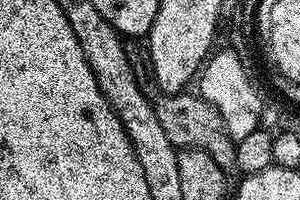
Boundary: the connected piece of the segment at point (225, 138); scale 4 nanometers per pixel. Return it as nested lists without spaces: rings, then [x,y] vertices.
[[[130,39],[125,42],[127,60],[134,69],[135,80],[138,87],[146,98],[153,100],[153,107],[156,111],[158,121],[161,122],[162,129],[166,132],[172,144],[181,150],[204,151],[207,155],[214,157],[214,163],[218,165],[225,175],[232,175],[237,172],[236,144],[237,142],[229,135],[229,131],[222,121],[221,115],[203,96],[190,91],[183,91],[177,95],[168,95],[161,92],[154,77],[154,65],[150,58],[148,46],[138,39]]]

